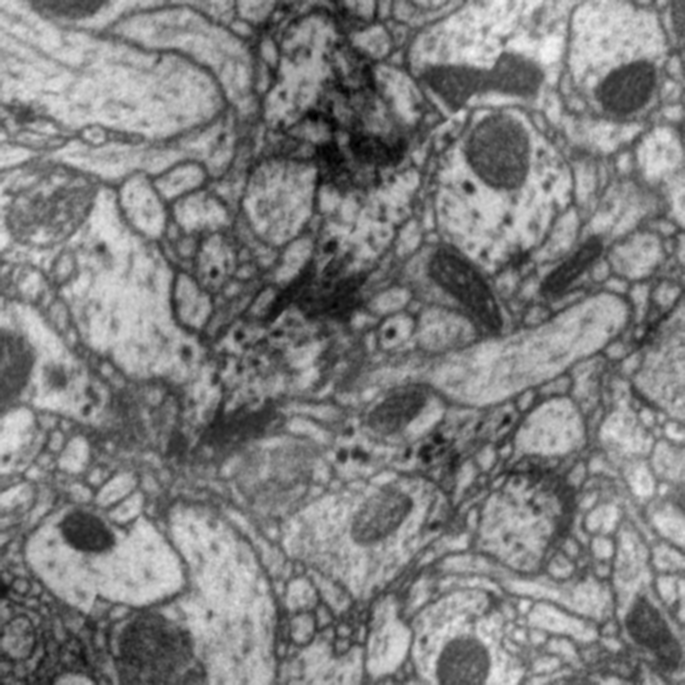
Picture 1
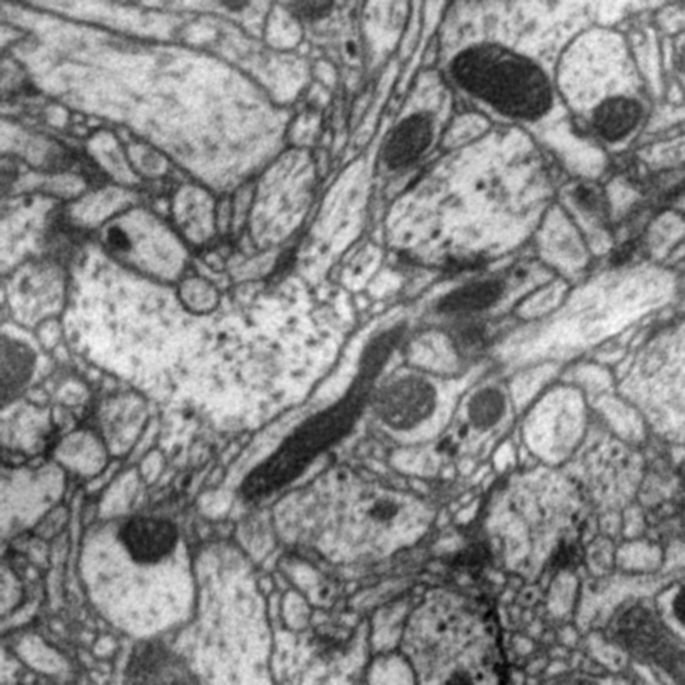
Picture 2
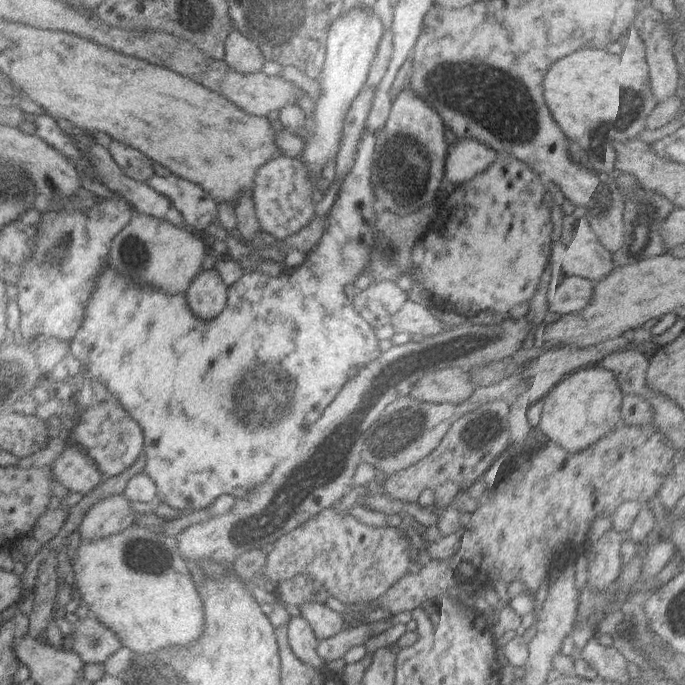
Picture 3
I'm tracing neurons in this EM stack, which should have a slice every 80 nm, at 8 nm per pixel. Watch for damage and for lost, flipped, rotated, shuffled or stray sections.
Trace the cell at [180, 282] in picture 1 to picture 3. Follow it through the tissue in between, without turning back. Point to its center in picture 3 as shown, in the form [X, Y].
[208, 294]

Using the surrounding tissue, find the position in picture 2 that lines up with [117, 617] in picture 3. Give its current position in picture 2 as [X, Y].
[126, 614]

